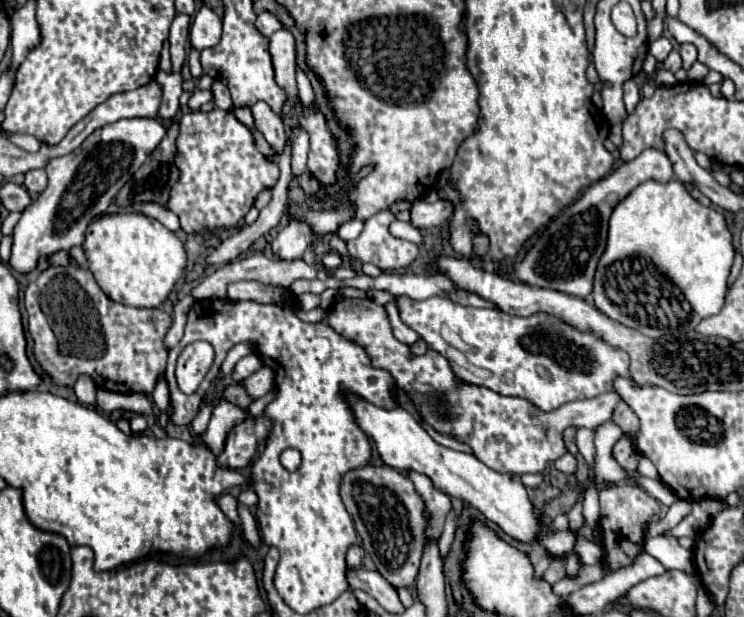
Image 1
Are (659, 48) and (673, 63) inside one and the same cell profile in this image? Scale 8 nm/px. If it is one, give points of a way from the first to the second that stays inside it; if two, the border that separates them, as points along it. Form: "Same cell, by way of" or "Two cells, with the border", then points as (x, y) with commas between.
Two cells, with the border (662, 63), (669, 56), (669, 53), (674, 49)

